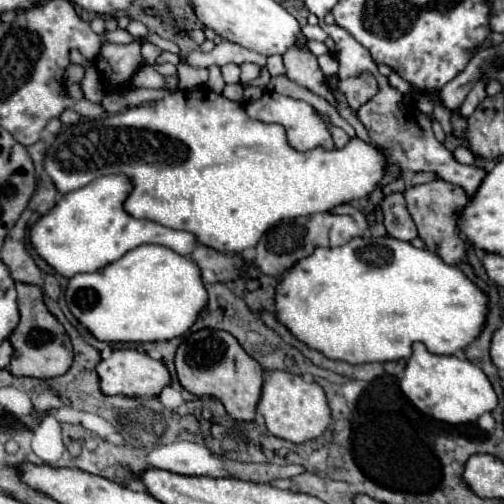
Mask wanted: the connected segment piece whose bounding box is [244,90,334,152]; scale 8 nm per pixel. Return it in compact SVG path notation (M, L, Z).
M266 90L262 94L262 98L258 98L254 102L248 102L244 108L246 108L246 114L252 120L260 120L264 124L280 124L280 126L284 126L290 146L294 150L298 150L298 152L306 152L306 150L312 150L316 146L324 148L326 152L334 150L334 142L332 142L332 136L330 136L330 132L326 128L326 122L320 118L320 114L314 110L314 106L310 106L304 100L296 100L296 98L278 94L274 90Z

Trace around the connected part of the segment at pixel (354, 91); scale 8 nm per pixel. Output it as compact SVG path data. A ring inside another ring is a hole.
M360 74L358 78L348 78L348 80L338 80L338 78L328 78L328 80L332 80L332 84L348 96L348 102L354 110L358 110L378 90L372 74Z

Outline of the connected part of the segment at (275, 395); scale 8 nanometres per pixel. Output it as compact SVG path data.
M284 370L266 372L262 384L262 396L258 400L256 410L264 416L270 434L294 444L318 438L330 422L330 410L326 404L324 390L316 382L306 382L302 376Z

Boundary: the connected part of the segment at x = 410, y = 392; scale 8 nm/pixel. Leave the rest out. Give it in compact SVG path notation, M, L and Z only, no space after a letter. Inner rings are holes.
M420 342L412 346L412 356L406 362L400 388L420 412L448 424L474 422L480 414L490 412L498 404L490 380L478 366L474 366L466 358L430 354Z

